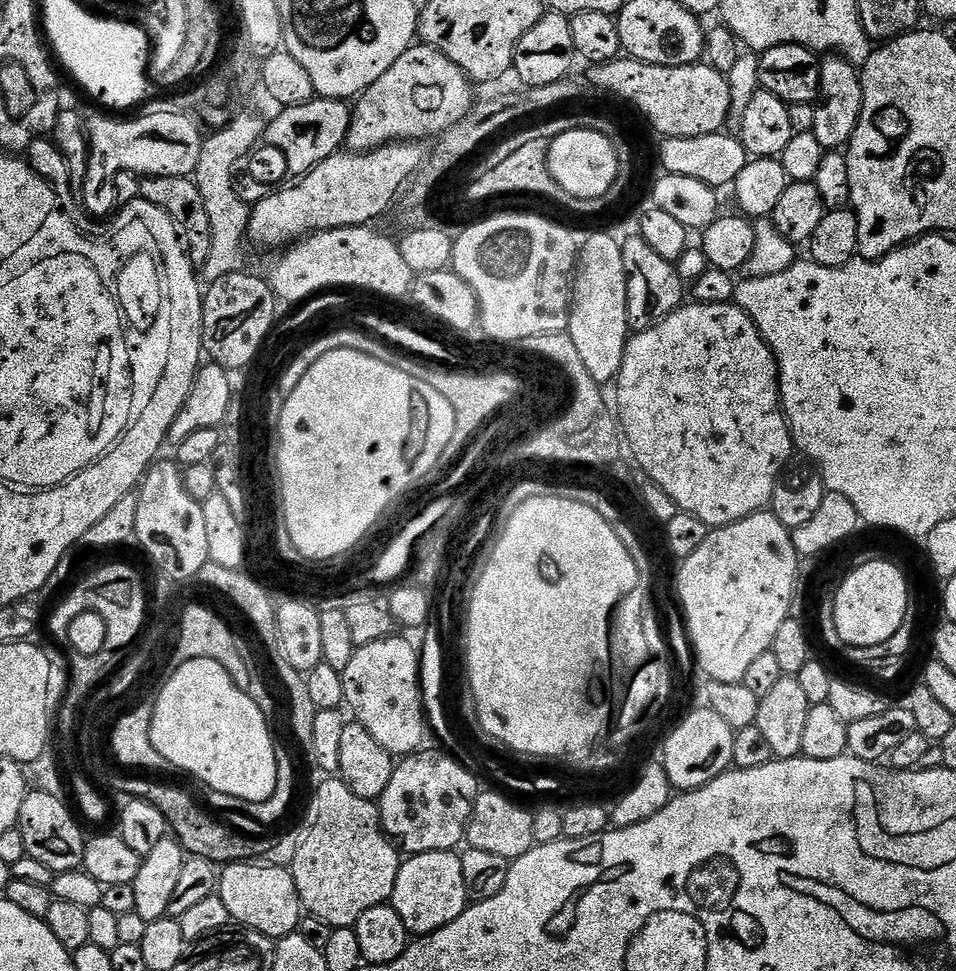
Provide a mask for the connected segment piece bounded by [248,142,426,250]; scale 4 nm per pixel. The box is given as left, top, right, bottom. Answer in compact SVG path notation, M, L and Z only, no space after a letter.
M420 142L384 144L369 152L338 151L295 182L288 182L292 184L277 192L269 191L251 205L248 217L251 243L280 250L314 232L371 225L392 203L392 207L397 203L425 159L426 148Z

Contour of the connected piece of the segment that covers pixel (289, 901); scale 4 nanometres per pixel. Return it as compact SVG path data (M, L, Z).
M267 862L227 865L220 874L218 895L241 928L258 930L258 934L266 934L277 942L299 929L302 905L288 868L276 868Z

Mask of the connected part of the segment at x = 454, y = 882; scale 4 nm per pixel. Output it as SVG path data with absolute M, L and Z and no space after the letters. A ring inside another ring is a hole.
M455 851L409 855L398 870L398 882L394 882L390 903L398 910L402 922L406 922L406 930L416 938L429 936L434 930L442 930L442 926L454 922L470 903L459 855Z

